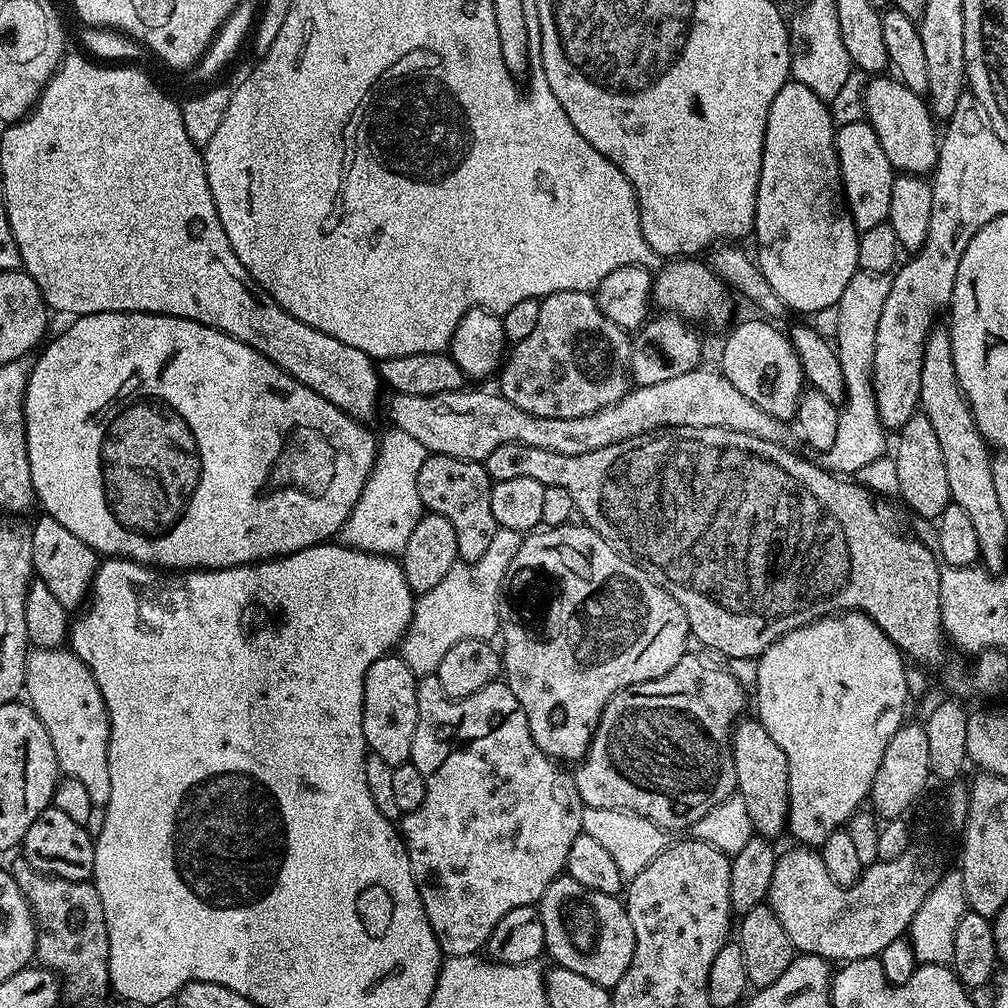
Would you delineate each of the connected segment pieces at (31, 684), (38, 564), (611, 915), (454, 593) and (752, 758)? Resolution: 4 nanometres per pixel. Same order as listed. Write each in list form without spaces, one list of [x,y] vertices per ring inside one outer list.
[[[36,648],[29,651],[28,665],[24,671],[23,691],[27,701],[39,714],[39,718],[50,734],[50,742],[58,754],[62,754],[62,768],[65,773],[78,777],[93,804],[107,805],[110,798],[110,766],[108,765],[108,739],[112,727],[108,724],[108,706],[104,703],[103,692],[95,674],[75,651],[59,648]]]
[[[41,515],[37,524],[31,525],[32,529],[32,570],[33,573],[54,593],[54,598],[62,602],[62,606],[75,610],[84,599],[89,599],[90,589],[93,587],[97,569],[98,553],[82,538],[78,538],[66,526],[58,523],[53,516]]]
[[[601,892],[594,896],[584,896],[584,900],[580,900],[576,908],[572,908],[568,932],[572,932],[572,940],[576,940],[576,948],[580,948],[580,956],[572,960],[569,970],[573,972],[575,968],[580,968],[578,974],[598,982],[604,988],[615,989],[622,974],[626,974],[636,949],[634,926],[628,917],[627,907],[617,897]]]
[[[458,560],[442,582],[413,601],[411,621],[399,641],[398,654],[417,677],[433,675],[455,642],[476,636],[490,640],[499,631],[502,612],[499,607],[494,608],[494,594],[499,593],[500,582],[497,577],[486,575],[484,567]]]
[[[751,718],[735,727],[731,736],[734,766],[736,767],[736,792],[746,802],[746,813],[755,831],[765,838],[780,836],[789,827],[790,799],[788,785],[788,763],[786,754],[770,738],[759,719]]]

